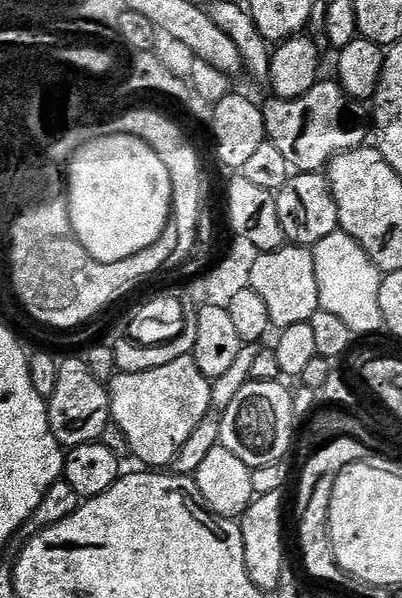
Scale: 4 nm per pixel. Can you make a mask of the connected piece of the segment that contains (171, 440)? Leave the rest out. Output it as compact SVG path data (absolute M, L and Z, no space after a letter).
M193 354L176 357L176 361L168 361L168 365L160 365L156 369L147 371L123 371L115 374L108 384L110 392L110 413L113 422L128 437L128 445L133 458L138 458L139 464L150 469L166 469L174 462L180 453L184 441L192 437L192 429L204 421L204 417L211 414L210 389L212 383L200 373Z

